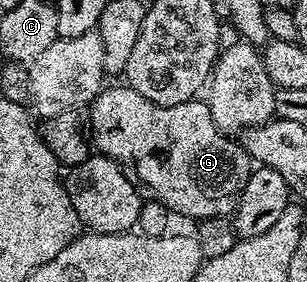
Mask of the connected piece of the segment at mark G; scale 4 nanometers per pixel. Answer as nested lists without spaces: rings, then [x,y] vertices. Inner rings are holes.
[[[127,84],[110,86],[101,89],[92,99],[92,111],[87,111],[86,114],[91,145],[99,153],[113,158],[125,171],[131,172],[135,181],[145,191],[148,189],[152,193],[149,195],[155,201],[166,204],[166,208],[174,212],[182,212],[182,216],[190,216],[197,220],[231,215],[236,209],[237,200],[240,199],[240,187],[246,184],[248,175],[254,169],[254,163],[249,158],[247,150],[237,143],[236,147],[232,143],[235,141],[229,135],[221,134],[210,116],[207,101],[193,100],[173,106],[159,106],[146,100],[146,96],[138,96],[138,92],[134,92],[134,88]]]

